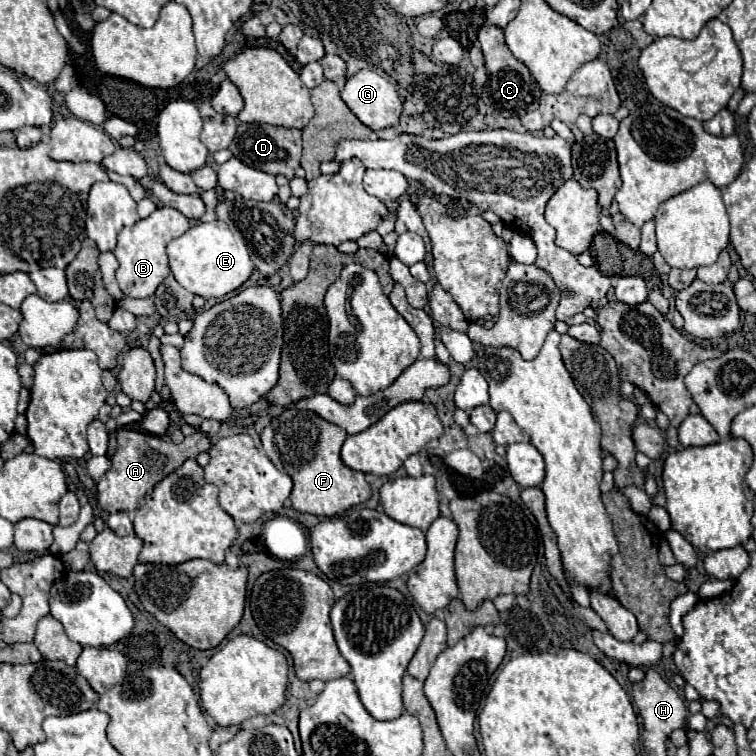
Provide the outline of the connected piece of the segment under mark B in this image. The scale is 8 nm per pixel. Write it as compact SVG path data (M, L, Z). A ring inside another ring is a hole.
M157 207L149 217L137 221L135 225L119 233L115 247L115 257L119 261L117 283L121 291L129 297L151 297L159 283L169 275L169 261L165 247L171 239L183 235L191 227L191 221L173 207Z

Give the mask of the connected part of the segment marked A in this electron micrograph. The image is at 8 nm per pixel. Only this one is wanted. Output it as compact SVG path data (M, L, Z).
M119 429L117 431L117 449L113 455L111 469L97 483L97 503L103 511L135 511L139 501L169 473L181 467L189 457L197 457L201 451L211 449L211 439L201 431L185 437L181 443L173 443L167 436L160 436L141 431Z

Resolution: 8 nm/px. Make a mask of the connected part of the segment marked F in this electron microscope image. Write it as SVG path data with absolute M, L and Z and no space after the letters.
M287 407L261 431L261 443L267 457L293 479L291 503L299 513L335 517L371 497L365 475L349 469L339 457L345 437L347 433L341 427L321 419L313 411L297 407Z

